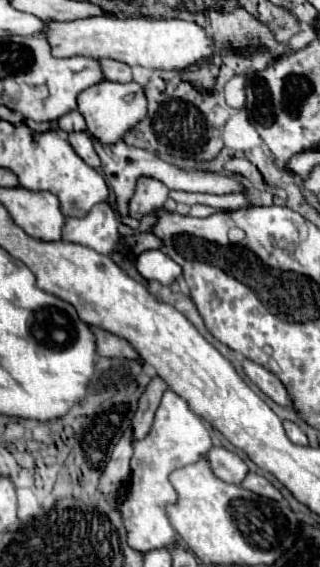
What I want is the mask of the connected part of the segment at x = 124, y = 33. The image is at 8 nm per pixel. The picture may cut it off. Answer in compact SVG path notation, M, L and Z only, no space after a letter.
M90 16L70 22L44 20L42 36L48 40L54 56L112 58L128 66L144 66L150 70L180 70L214 54L212 38L198 24L184 20L120 20L108 16Z

